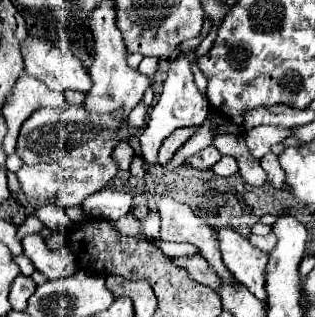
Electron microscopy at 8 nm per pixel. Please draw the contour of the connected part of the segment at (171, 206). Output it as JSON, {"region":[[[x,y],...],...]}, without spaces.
{"region":[[[157,197],[157,209],[161,215],[161,239],[163,241],[187,241],[199,247],[201,255],[217,269],[223,281],[235,281],[221,261],[215,231],[189,207],[171,197]]]}

